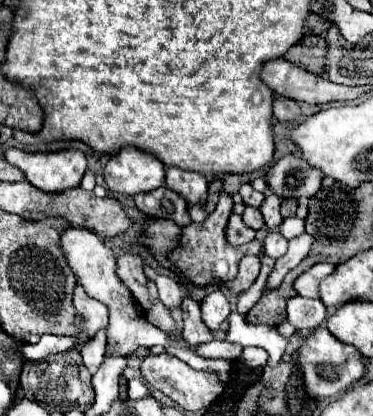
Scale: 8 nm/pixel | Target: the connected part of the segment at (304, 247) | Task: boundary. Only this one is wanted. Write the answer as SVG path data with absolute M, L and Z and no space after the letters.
M303 232L301 236L289 240L289 250L287 250L287 254L283 256L283 260L275 262L275 268L273 268L273 272L269 274L269 278L267 278L267 288L265 288L265 290L269 292L269 290L277 288L277 286L283 282L285 274L287 274L291 268L295 268L295 264L299 264L299 262L309 254L311 246L313 246L313 236L307 234L307 232Z

